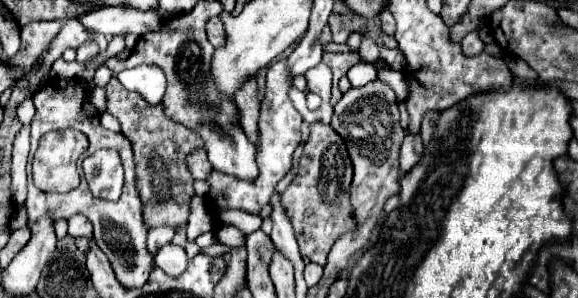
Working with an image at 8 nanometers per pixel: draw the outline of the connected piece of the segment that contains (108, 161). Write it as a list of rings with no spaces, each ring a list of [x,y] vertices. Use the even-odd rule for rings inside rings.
[[[101,148],[93,156],[83,160],[83,176],[89,182],[89,188],[95,198],[117,200],[123,188],[123,166],[119,152],[113,148]],[[93,168],[99,168],[99,174],[93,174]]]

